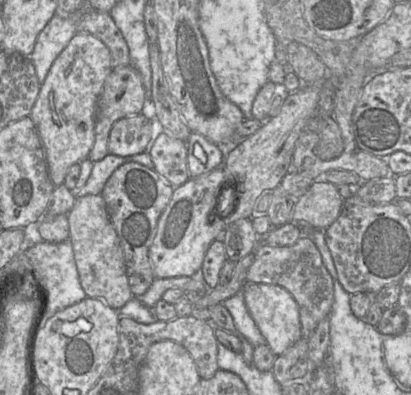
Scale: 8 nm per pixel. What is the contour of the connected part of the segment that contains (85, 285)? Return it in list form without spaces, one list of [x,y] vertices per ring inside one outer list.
[[[101,194],[77,197],[68,213],[79,280],[86,297],[99,299],[114,310],[122,308],[132,297],[120,239],[109,217]]]

